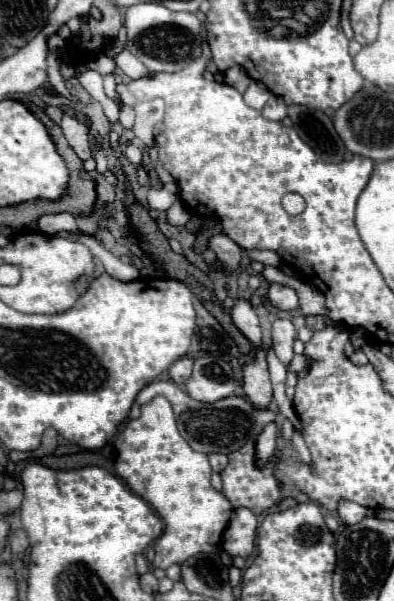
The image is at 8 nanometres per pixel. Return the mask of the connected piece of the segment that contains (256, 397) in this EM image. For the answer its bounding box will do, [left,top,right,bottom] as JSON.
[244,351,272,409]

